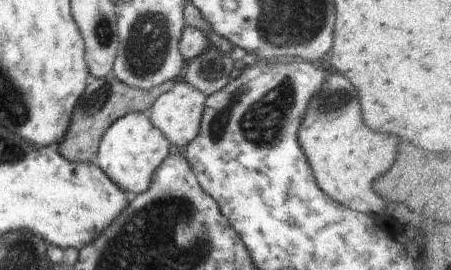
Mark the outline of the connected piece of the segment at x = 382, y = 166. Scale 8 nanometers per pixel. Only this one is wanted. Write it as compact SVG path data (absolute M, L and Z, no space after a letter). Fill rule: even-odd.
M341 72L329 73L325 83L307 104L307 109L299 126L297 139L308 159L314 178L324 194L337 200L345 207L362 214L376 216L385 212L384 200L378 198L378 194L372 190L372 186L376 184L376 177L392 168L393 162L396 160L396 142L398 142L398 138L394 134L372 132L362 122L361 104L357 90L342 76Z

